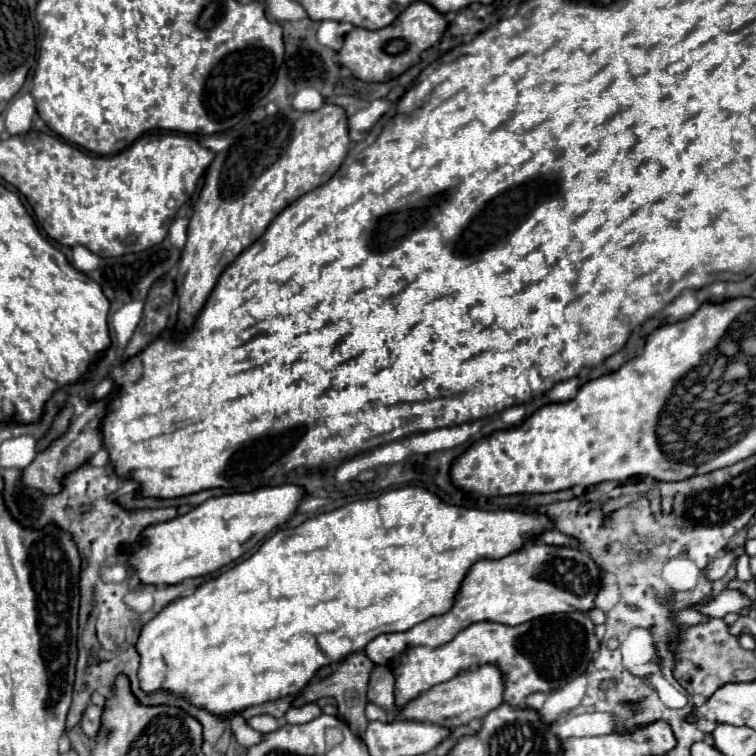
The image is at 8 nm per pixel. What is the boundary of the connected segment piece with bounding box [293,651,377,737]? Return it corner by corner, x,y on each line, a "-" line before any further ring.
359,651
359,653
353,653
351,657
347,657
343,663
339,663
339,667
335,669
335,673
323,681
317,681
317,683
309,683
301,697
293,703
293,705
301,705
301,703
311,703
311,701
317,701
319,697
335,697
337,699
337,709
339,709
339,719
345,721
349,725
349,729
357,735
357,737
363,737
365,735
365,727
369,725
367,717
365,717
365,705
367,705
367,683
369,683
369,677
371,677
371,671
375,669
377,665
367,657
365,651

